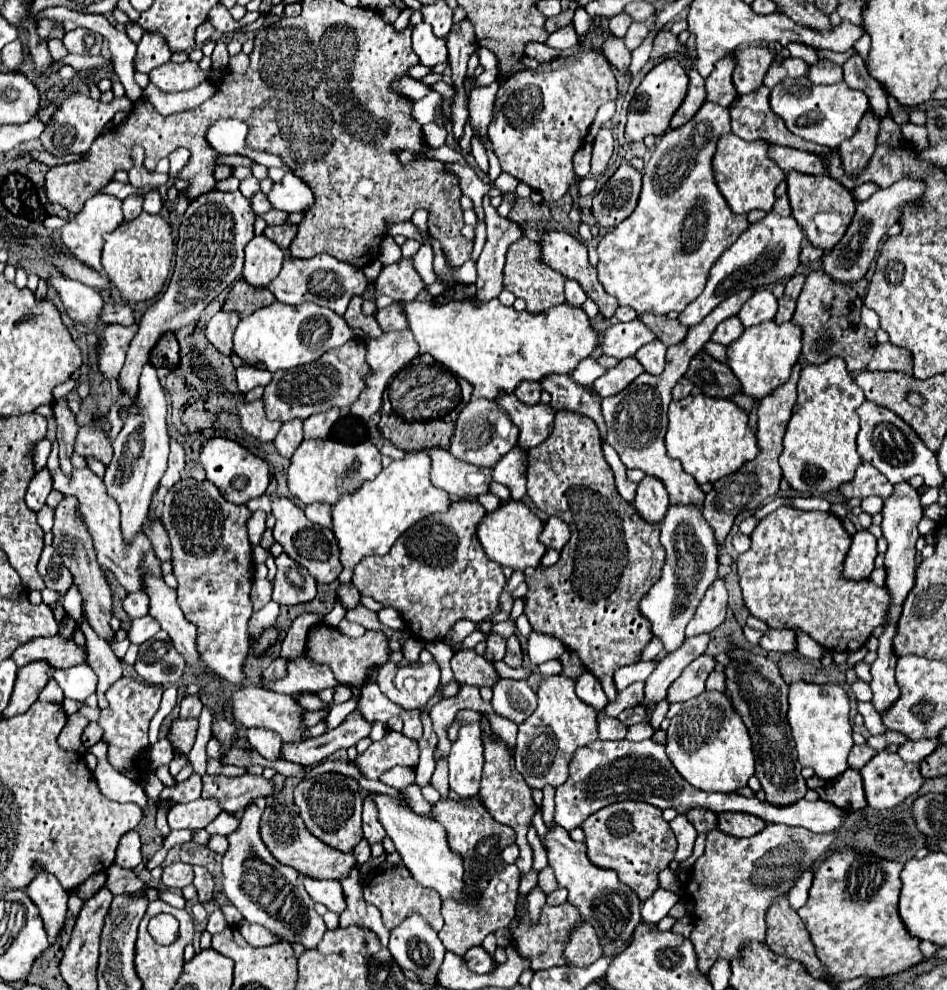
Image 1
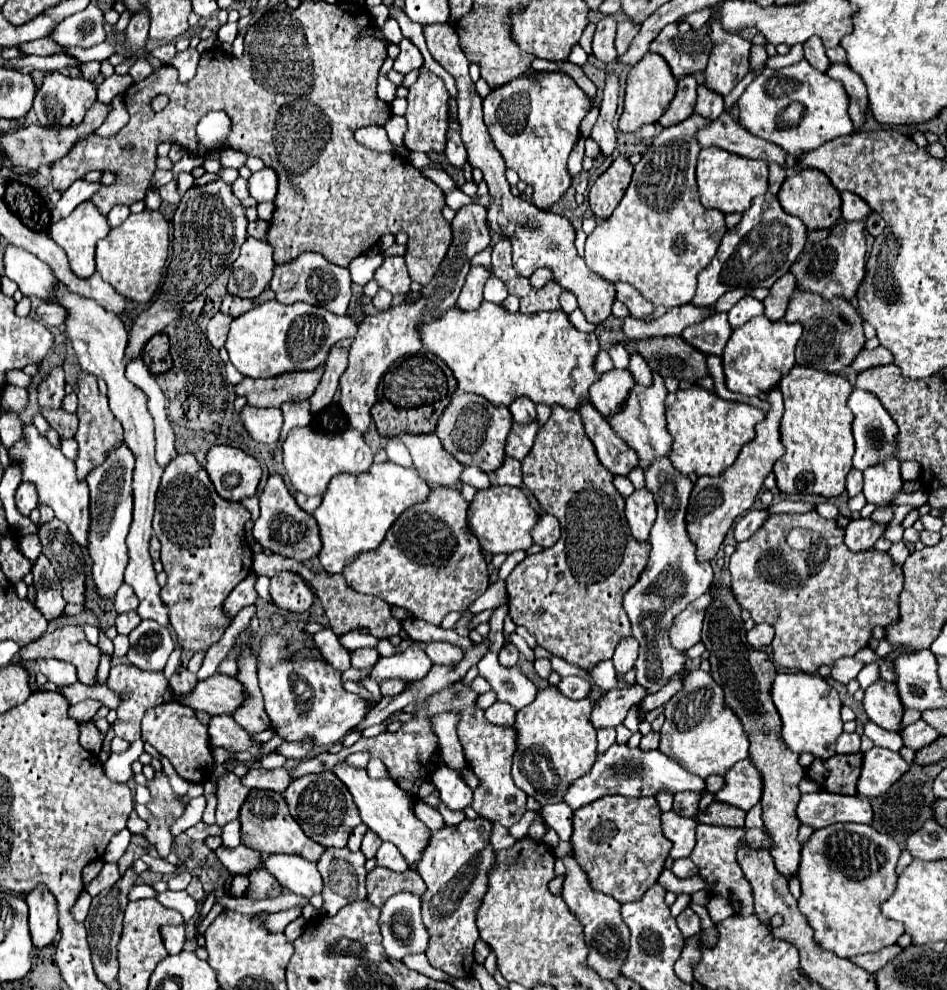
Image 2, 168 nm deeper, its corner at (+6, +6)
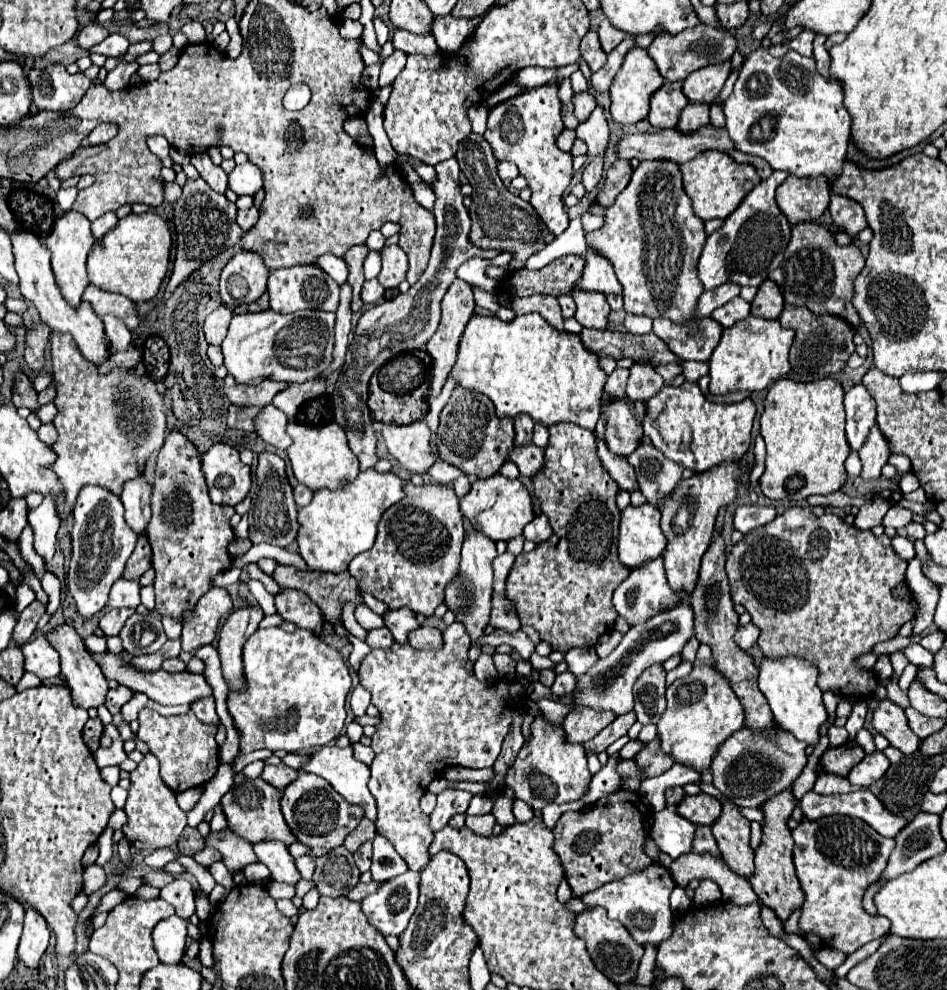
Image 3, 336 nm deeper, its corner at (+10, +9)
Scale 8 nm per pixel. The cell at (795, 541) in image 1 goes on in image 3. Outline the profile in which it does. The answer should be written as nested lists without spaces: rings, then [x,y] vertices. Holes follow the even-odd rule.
[[[790,507],[786,509],[782,515],[776,517],[776,521],[752,531],[752,533],[746,533],[744,539],[740,543],[736,543],[732,547],[732,551],[728,553],[728,561],[726,561],[726,573],[728,573],[728,579],[730,579],[730,593],[732,593],[732,601],[734,603],[740,603],[744,605],[744,609],[750,613],[752,617],[752,623],[760,629],[760,637],[758,637],[758,647],[764,655],[768,657],[778,657],[778,655],[798,655],[802,659],[808,659],[812,661],[816,667],[818,667],[818,687],[822,691],[832,691],[836,695],[840,695],[842,699],[858,699],[858,701],[864,701],[866,697],[872,697],[874,695],[874,689],[876,689],[876,673],[872,669],[866,669],[866,667],[856,667],[856,657],[860,655],[866,655],[872,651],[872,647],[876,643],[882,643],[882,641],[888,641],[892,639],[898,629],[910,621],[916,613],[912,601],[908,601],[908,597],[896,597],[894,595],[894,589],[906,581],[906,567],[908,563],[894,551],[892,547],[892,539],[888,535],[872,535],[870,531],[860,531],[856,527],[850,527],[846,525],[840,517],[836,515],[822,515],[822,517],[816,517],[810,507]]]

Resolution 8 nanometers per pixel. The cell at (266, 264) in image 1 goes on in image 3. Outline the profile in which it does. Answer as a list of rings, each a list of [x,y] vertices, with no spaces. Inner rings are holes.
[[[236,253],[220,277],[220,299],[228,307],[256,301],[266,291],[268,269],[258,253]]]

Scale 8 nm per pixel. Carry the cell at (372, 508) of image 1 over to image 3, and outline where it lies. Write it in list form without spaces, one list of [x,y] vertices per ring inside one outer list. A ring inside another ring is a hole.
[[[370,469],[362,471],[352,483],[336,491],[330,489],[314,491],[310,505],[298,511],[300,531],[296,543],[308,569],[332,573],[346,571],[348,563],[358,553],[372,549],[376,539],[376,525],[382,513],[404,497],[402,487],[404,481],[398,479],[394,473],[378,473],[376,469]]]

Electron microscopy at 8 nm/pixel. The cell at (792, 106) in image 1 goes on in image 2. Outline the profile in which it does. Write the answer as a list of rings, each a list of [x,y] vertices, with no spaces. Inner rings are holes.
[[[806,60],[780,70],[764,68],[764,72],[744,90],[738,104],[740,126],[768,142],[782,146],[790,156],[798,156],[802,150],[814,150],[832,138],[854,132],[852,120],[848,116],[850,102],[844,86],[828,74],[812,68]],[[792,104],[802,104],[800,120],[796,124],[788,122],[784,116]]]

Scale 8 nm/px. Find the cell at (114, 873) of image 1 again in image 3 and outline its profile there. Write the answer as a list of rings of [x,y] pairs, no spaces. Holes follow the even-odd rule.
[[[90,865],[84,869],[84,893],[90,895],[94,891],[98,891],[104,885],[106,873],[100,865]]]

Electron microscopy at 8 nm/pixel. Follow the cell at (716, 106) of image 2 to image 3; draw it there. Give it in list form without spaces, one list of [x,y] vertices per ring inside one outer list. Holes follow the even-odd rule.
[[[688,105],[688,107],[684,107],[676,129],[682,133],[694,133],[700,127],[708,125],[710,123],[708,109],[710,109],[710,105]]]

